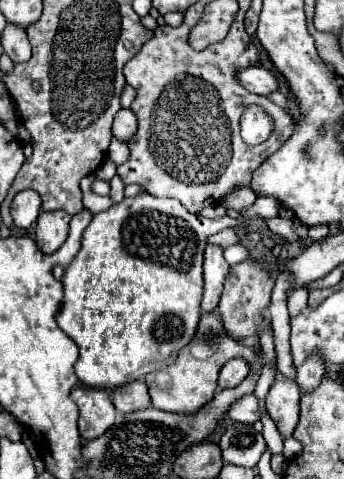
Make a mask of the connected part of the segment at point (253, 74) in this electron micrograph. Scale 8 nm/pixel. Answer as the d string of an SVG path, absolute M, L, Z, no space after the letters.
M258 66L240 70L240 76L238 76L238 78L240 78L240 84L242 84L246 90L250 90L250 92L254 92L254 94L264 94L264 96L276 92L278 86L280 86L276 74L272 74L272 72L266 70L266 68L258 68Z

